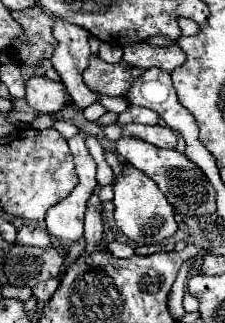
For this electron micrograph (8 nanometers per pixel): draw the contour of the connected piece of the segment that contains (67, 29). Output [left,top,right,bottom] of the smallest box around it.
[51,18,129,114]

